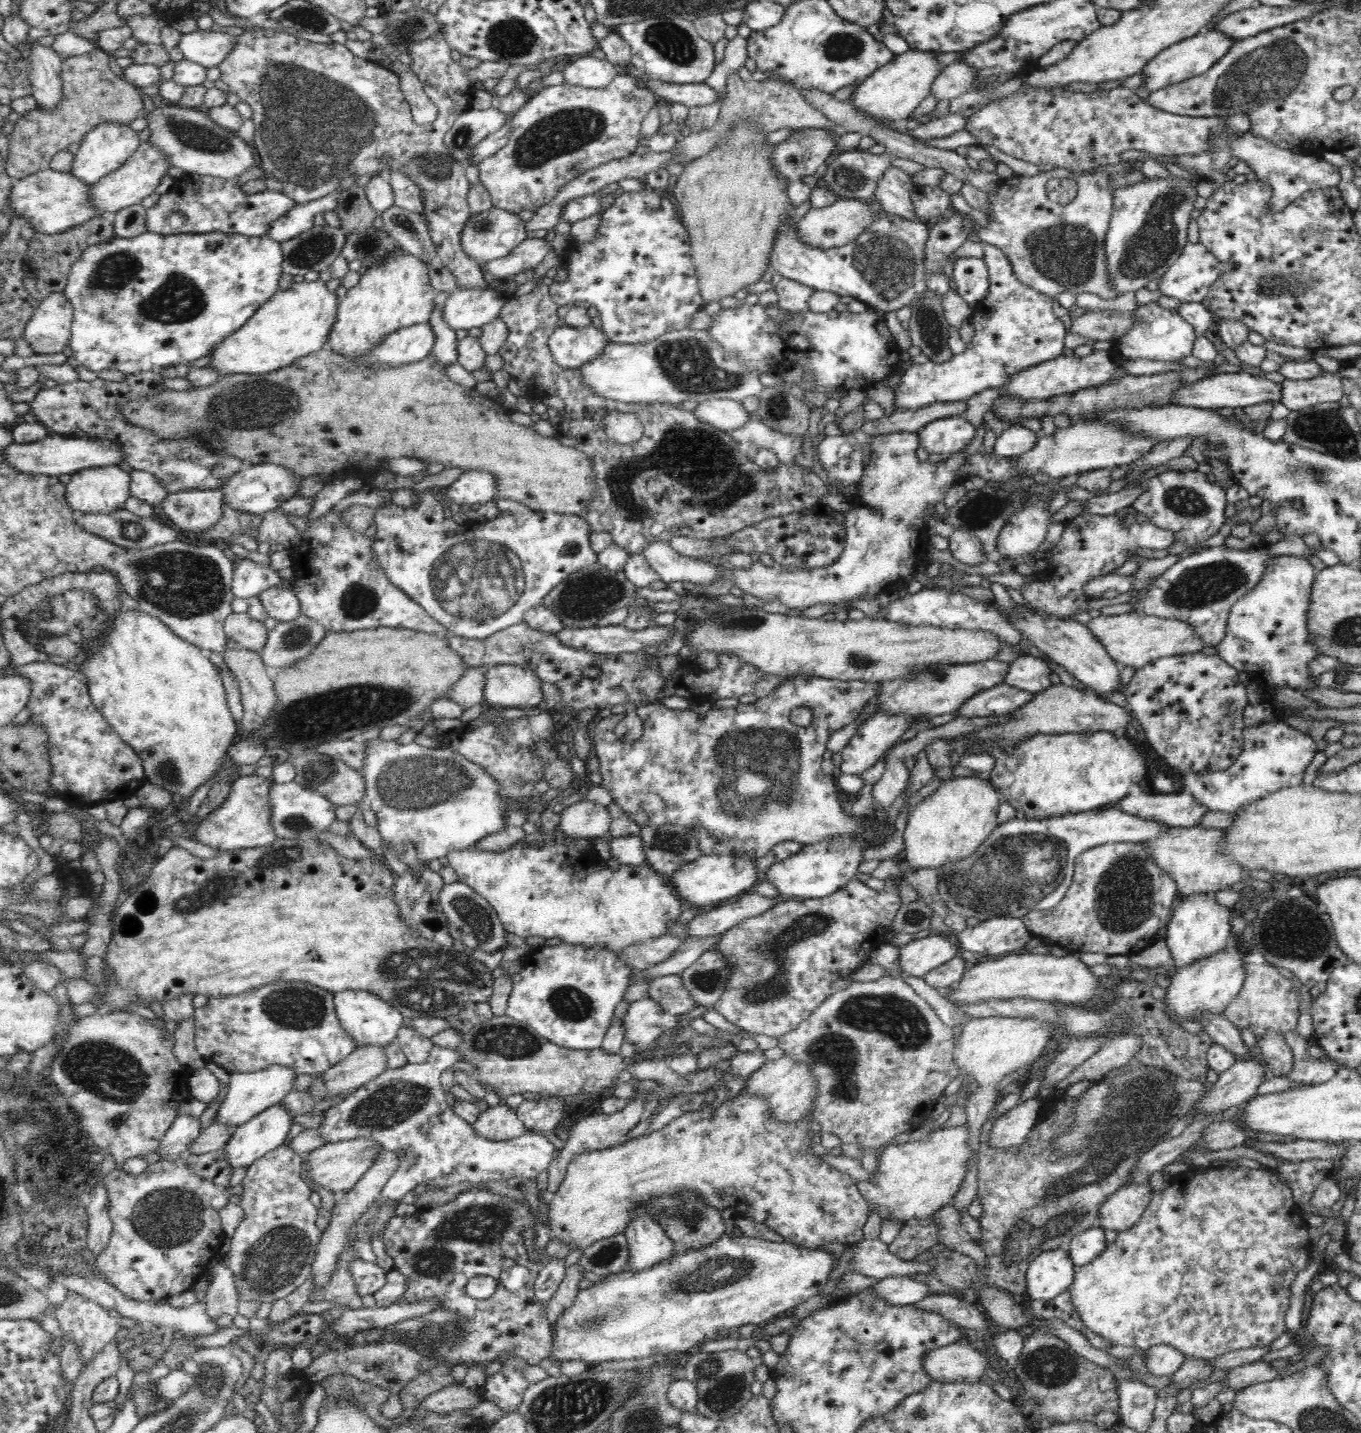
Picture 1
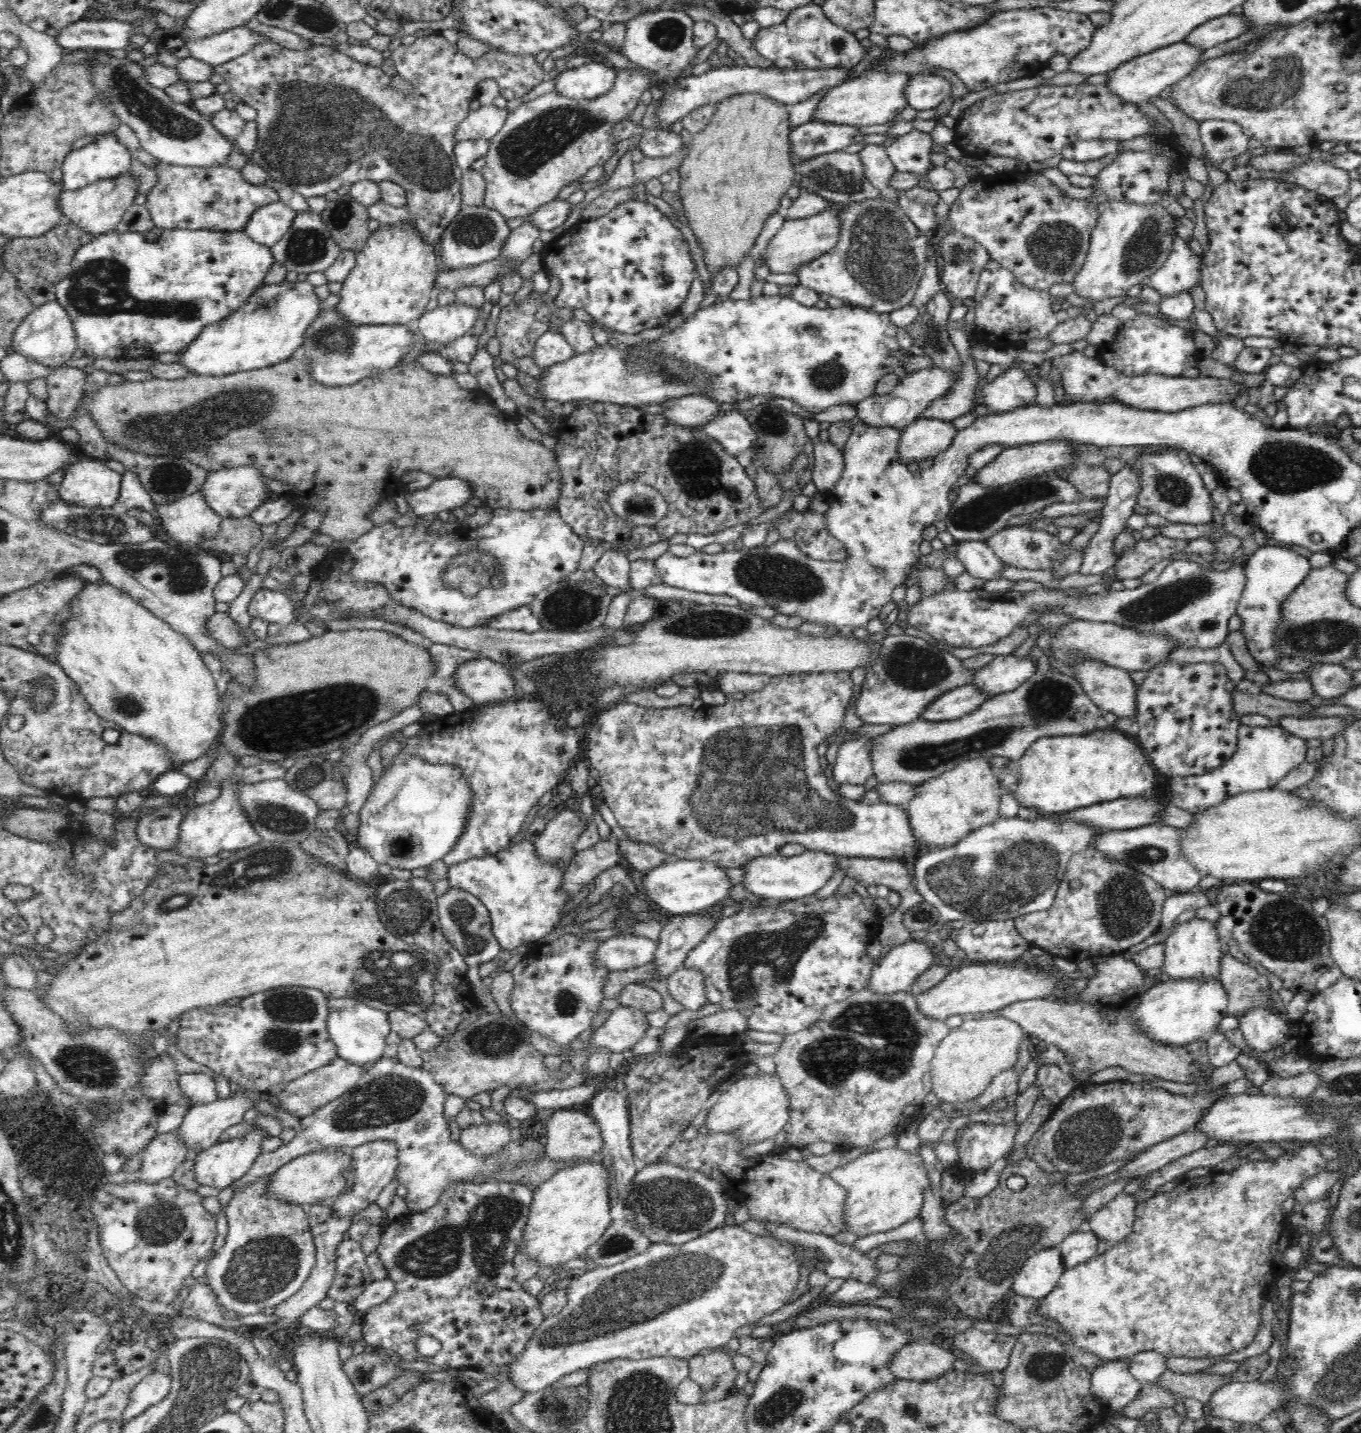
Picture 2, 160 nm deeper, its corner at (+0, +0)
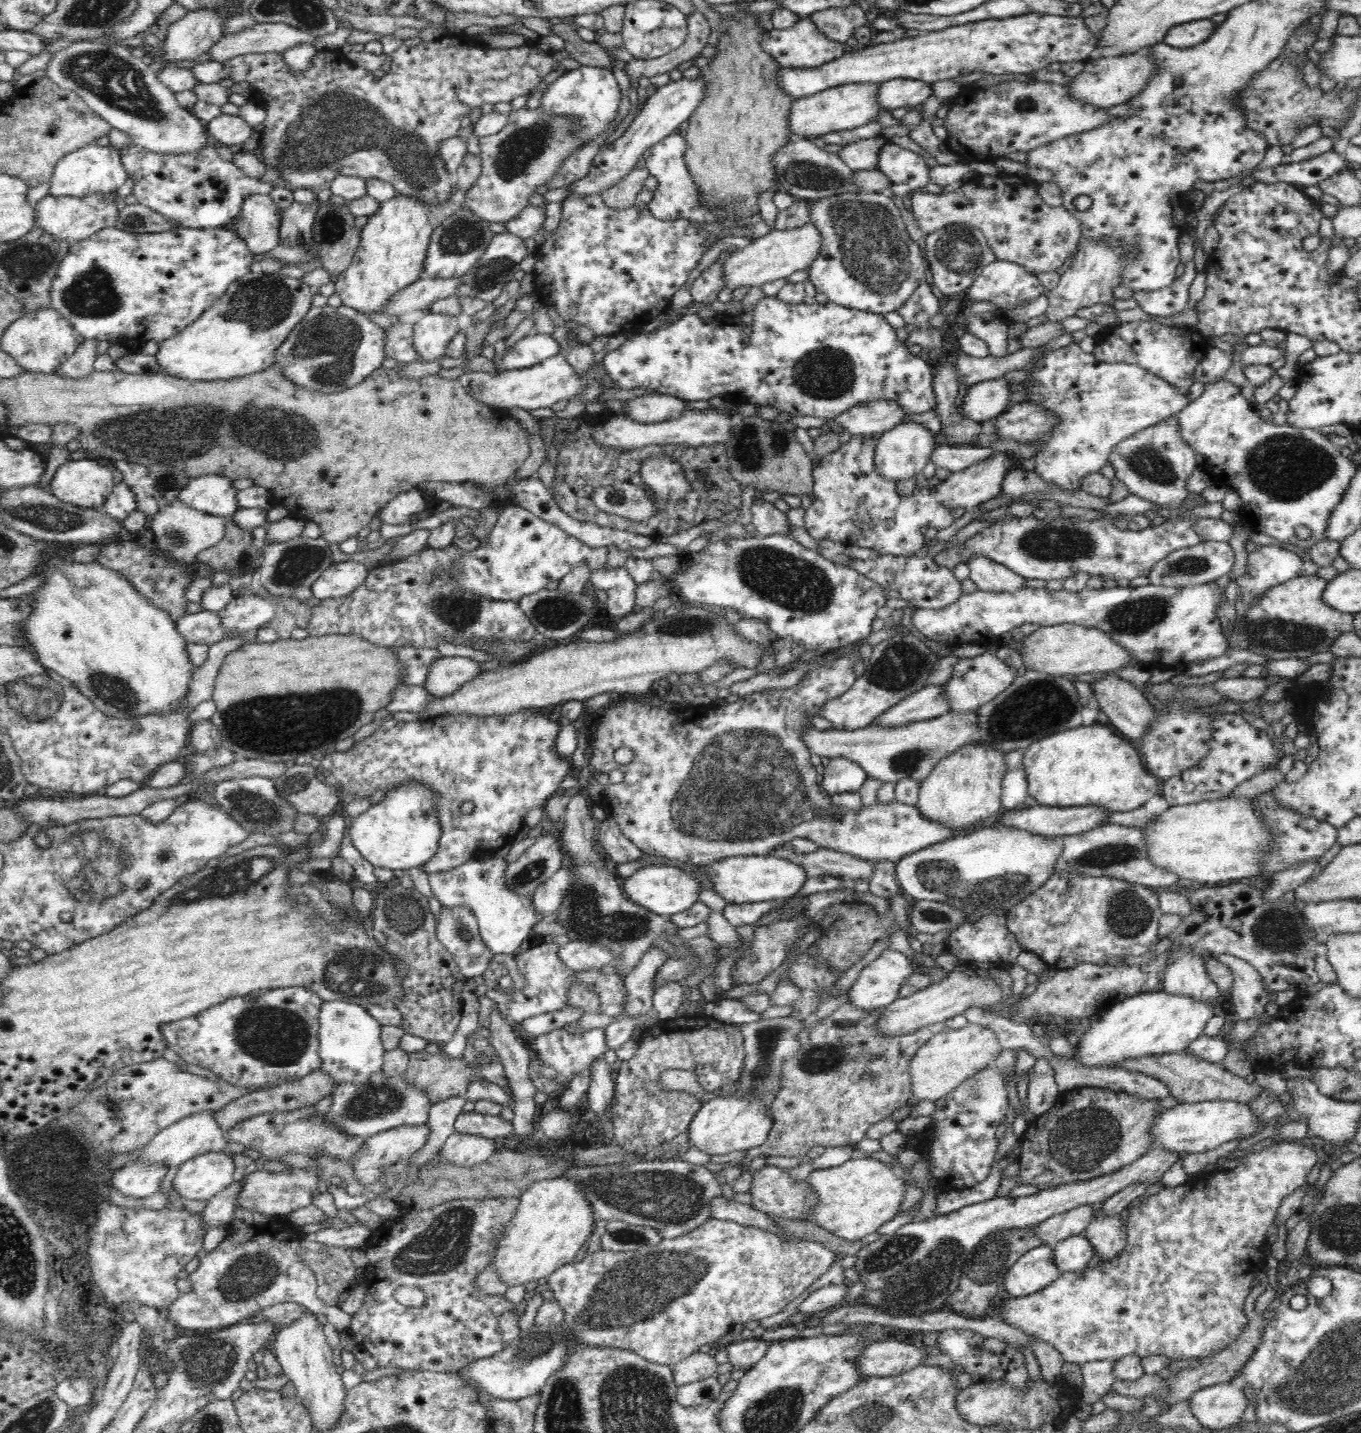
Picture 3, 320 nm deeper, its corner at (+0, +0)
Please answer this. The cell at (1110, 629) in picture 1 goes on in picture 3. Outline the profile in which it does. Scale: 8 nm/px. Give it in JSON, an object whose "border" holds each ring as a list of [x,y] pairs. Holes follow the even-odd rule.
{"border":[[[1070,622],[1054,626],[1041,626],[1022,640],[1019,650],[1023,664],[1027,670],[1045,672],[1050,676],[1066,676],[1069,674],[1107,673],[1120,667],[1136,663],[1131,654],[1117,642],[1109,638],[1108,634],[1097,628],[1086,628]]]}

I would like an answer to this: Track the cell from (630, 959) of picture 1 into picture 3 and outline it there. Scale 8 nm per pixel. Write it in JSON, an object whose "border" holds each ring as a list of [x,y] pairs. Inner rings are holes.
{"border":[[[587,941],[562,944],[560,959],[574,971],[601,969],[604,965],[612,965],[618,955],[612,955],[604,946],[594,945]]]}

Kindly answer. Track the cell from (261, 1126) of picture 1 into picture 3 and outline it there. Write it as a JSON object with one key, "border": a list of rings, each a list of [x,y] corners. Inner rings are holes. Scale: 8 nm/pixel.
{"border":[[[230,1151],[207,1152],[184,1161],[173,1179],[173,1188],[184,1200],[208,1200],[234,1182]]]}

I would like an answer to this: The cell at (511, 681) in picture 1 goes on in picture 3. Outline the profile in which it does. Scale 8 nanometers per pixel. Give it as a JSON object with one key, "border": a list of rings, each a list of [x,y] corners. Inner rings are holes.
{"border":[[[442,656],[433,660],[423,687],[434,697],[451,695],[460,685],[475,679],[482,671],[480,662],[462,656]]]}

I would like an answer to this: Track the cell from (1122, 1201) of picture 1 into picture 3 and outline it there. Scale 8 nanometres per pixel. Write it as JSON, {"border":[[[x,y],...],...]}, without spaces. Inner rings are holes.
{"border":[[[1120,1215],[1096,1216],[1085,1228],[1084,1234],[1100,1260],[1114,1260],[1127,1243],[1127,1227]]]}

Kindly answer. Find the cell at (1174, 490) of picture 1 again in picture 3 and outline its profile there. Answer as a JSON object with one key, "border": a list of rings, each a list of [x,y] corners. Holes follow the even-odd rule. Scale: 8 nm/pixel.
{"border":[[[1176,415],[1140,429],[1126,440],[1121,440],[1112,448],[1109,462],[1116,471],[1115,477],[1124,482],[1129,494],[1135,494],[1156,504],[1167,504],[1168,507],[1177,507],[1186,500],[1189,493],[1186,490],[1187,480],[1199,466],[1196,452],[1180,435]]]}

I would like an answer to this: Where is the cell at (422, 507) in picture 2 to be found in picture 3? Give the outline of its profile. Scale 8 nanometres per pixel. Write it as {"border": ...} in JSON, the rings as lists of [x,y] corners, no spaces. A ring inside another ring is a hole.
{"border":[[[420,489],[404,492],[396,496],[396,498],[389,500],[388,504],[385,504],[379,510],[377,516],[379,516],[379,519],[384,524],[406,524],[406,520],[408,520],[410,516],[414,516],[414,514],[425,510],[428,496],[427,493],[422,493]]]}

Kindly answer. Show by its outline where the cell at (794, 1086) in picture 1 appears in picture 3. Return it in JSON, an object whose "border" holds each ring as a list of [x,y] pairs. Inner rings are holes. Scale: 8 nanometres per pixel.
{"border":[[[735,1094],[702,1102],[687,1128],[690,1146],[709,1156],[722,1156],[760,1146],[767,1141],[773,1127],[773,1117],[767,1115],[769,1107],[769,1101],[736,1098]]]}

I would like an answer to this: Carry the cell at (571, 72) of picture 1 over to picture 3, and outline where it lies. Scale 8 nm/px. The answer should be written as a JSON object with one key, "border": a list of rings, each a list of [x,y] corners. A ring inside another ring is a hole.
{"border":[[[580,65],[577,69],[566,71],[547,87],[539,107],[554,116],[577,118],[580,121],[577,136],[588,145],[611,128],[620,108],[620,100],[622,90],[612,69]]]}

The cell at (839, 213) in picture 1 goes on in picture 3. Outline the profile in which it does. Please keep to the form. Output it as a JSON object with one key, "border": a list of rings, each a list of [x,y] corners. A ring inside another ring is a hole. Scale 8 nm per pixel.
{"border":[[[810,222],[792,230],[772,230],[752,240],[742,249],[733,249],[723,255],[716,265],[722,273],[723,287],[735,290],[742,286],[759,286],[767,282],[789,277],[798,270],[808,270],[816,260],[822,244],[819,230]]]}

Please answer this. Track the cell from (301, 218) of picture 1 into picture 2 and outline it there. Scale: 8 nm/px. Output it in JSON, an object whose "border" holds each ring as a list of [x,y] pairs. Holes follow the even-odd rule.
{"border":[[[281,201],[265,204],[249,216],[243,231],[258,244],[274,246],[289,231],[296,213]]]}

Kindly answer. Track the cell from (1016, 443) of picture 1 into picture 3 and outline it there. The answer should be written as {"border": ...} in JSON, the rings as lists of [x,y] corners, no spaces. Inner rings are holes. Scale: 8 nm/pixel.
{"border":[[[943,443],[934,447],[930,454],[930,463],[934,463],[936,468],[943,468],[954,473],[964,471],[964,468],[987,460],[994,454],[994,448],[988,446],[966,447]]]}

